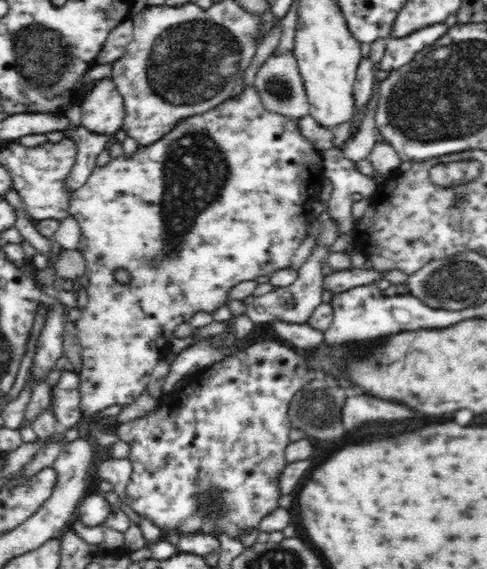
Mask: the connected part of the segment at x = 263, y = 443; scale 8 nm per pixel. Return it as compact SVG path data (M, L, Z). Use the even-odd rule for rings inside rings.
M261 342L253 344L245 350L237 351L237 354L230 356L229 360L216 363L195 377L188 379L187 383L180 388L169 393L163 393L159 399L155 410L149 411L145 416L120 423L117 428L116 440L123 441L129 445L130 453L128 459L132 464L131 478L126 486L126 502L133 512L137 512L142 518L150 520L155 526L158 526L162 532L167 530L178 530L185 534L191 532L224 532L233 539L239 539L239 536L247 530L259 529L259 524L265 516L269 516L275 508L279 508L279 497L282 495L279 491L279 478L281 472L285 470L288 462L285 458L285 448L290 444L289 433L291 432L291 423L287 410L293 400L293 396L307 386L309 382L316 382L325 376L319 370L312 370L308 366L308 361L296 348L287 348L277 342Z

